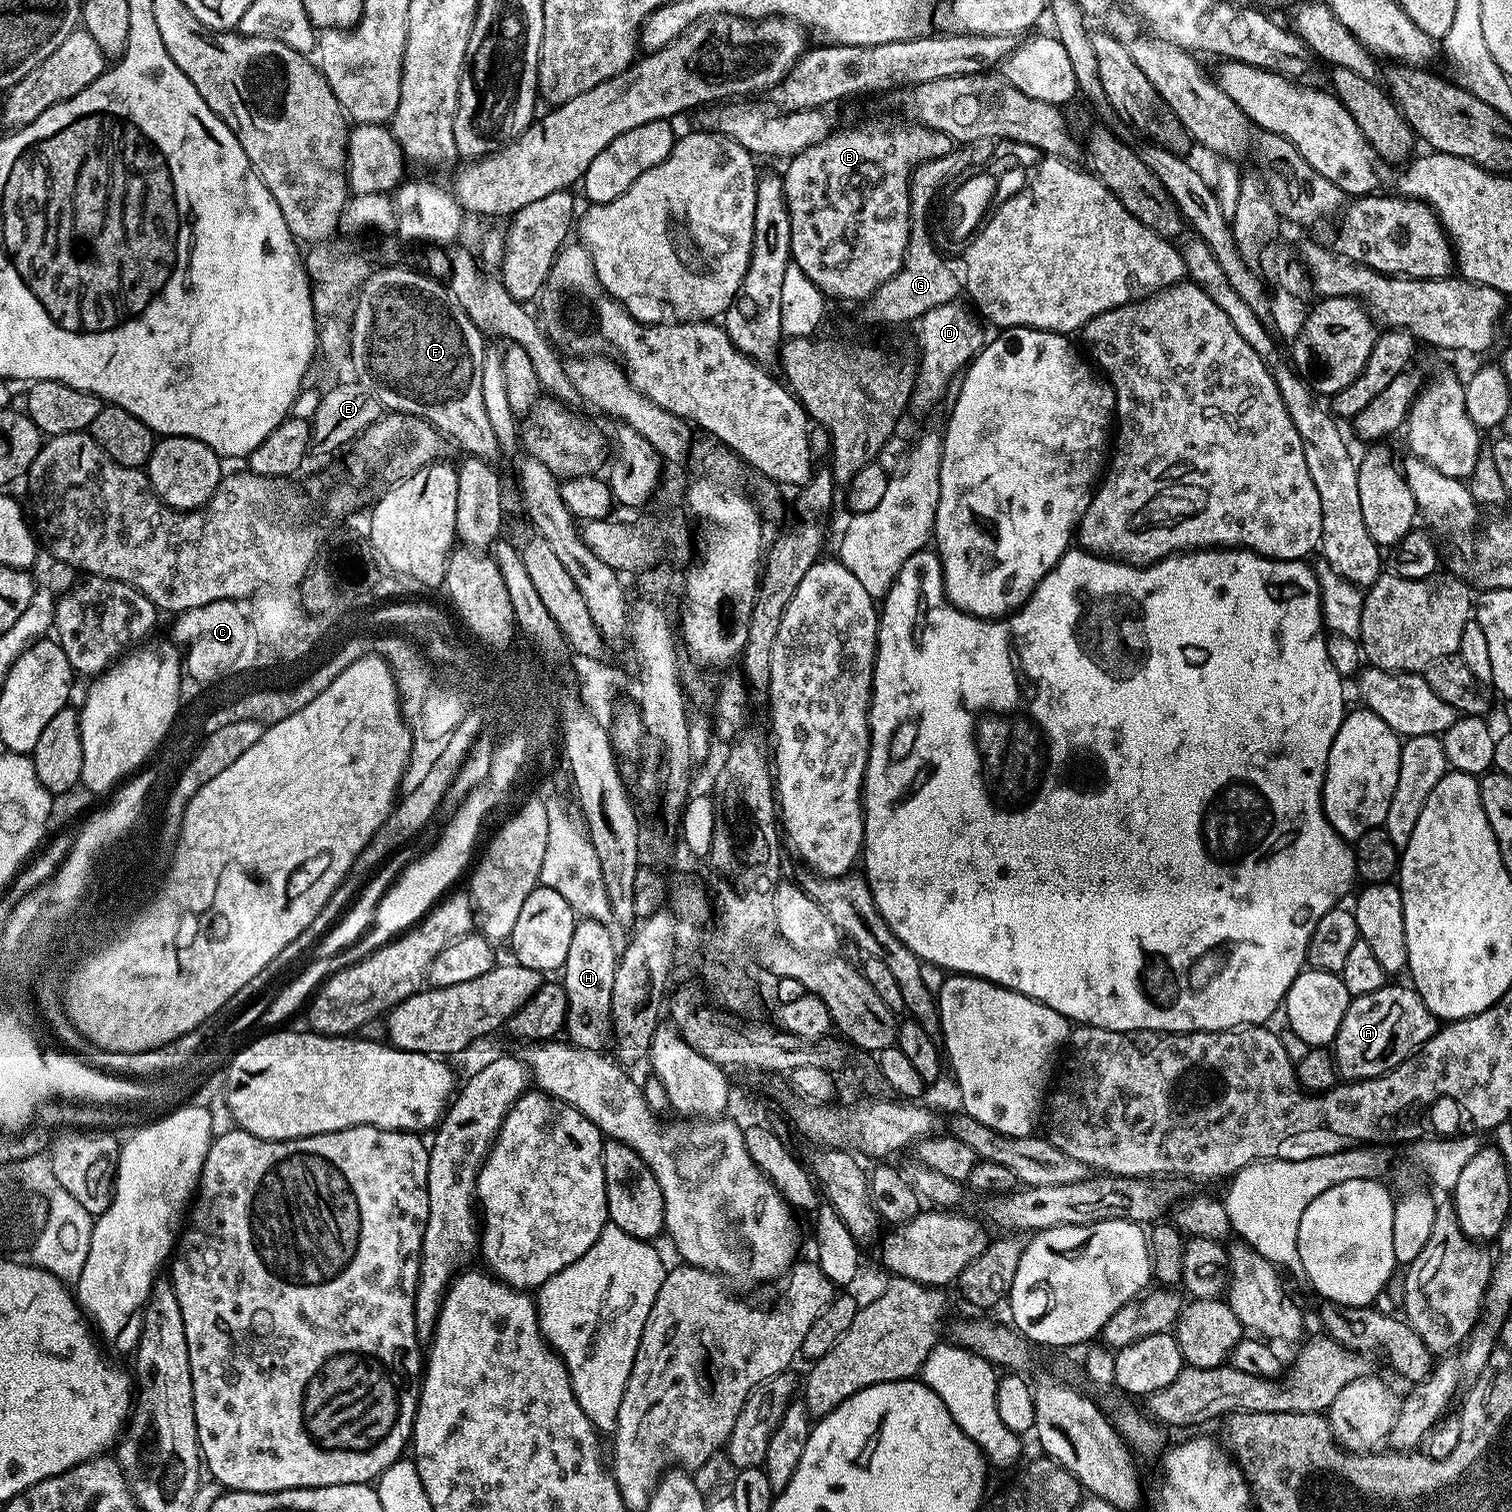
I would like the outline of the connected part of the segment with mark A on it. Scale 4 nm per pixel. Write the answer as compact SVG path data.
M1389 983L1374 994L1353 996L1342 1026L1330 1045L1336 1071L1345 1081L1369 1080L1392 1072L1403 1060L1413 1056L1435 1034L1436 1016L1422 1002L1415 988Z

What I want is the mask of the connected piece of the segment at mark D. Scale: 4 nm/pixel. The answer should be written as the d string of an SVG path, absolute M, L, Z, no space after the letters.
M954 299L945 305L936 306L921 316L917 323L920 356L918 355L915 386L909 404L912 414L930 411L943 398L954 374L961 373L986 343L983 323L961 302L963 301Z

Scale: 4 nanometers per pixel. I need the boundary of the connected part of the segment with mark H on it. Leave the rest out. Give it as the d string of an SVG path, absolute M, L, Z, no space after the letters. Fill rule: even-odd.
M577 919L574 938L570 938L570 951L566 953L562 969L568 1003L564 1032L577 1048L603 1053L607 1044L609 1047L613 1043L610 998L614 998L617 959L618 946L612 937L612 928L597 920Z

